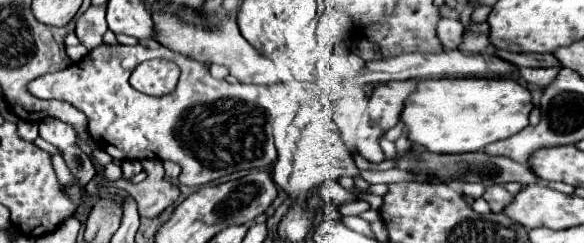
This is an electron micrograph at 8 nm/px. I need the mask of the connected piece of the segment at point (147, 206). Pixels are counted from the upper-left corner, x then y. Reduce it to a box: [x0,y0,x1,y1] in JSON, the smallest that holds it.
[92,159,180,219]

